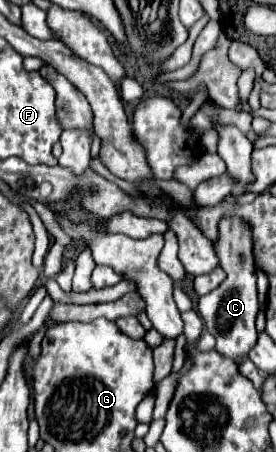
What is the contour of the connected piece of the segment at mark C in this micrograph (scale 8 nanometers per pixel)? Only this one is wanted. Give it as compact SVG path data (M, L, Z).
M224 218L220 222L220 238L214 244L220 266L228 274L226 280L206 296L200 296L198 312L206 324L208 332L214 332L216 352L224 358L240 364L258 340L254 320L258 314L258 292L256 292L256 266L252 256L252 238L250 228L240 218Z

